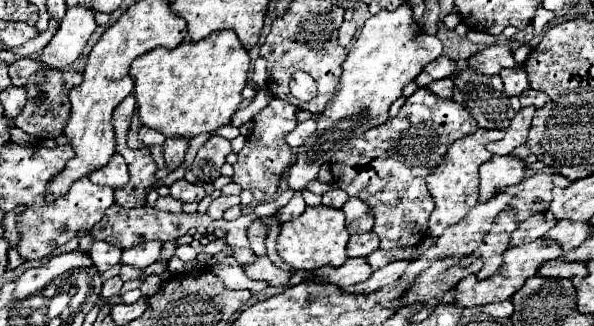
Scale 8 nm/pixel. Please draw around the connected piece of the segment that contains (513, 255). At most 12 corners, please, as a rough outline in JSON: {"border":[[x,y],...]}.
{"border":[[538,238],[510,246],[500,270],[474,274],[456,286],[458,306],[508,300],[546,260],[560,242]]}

